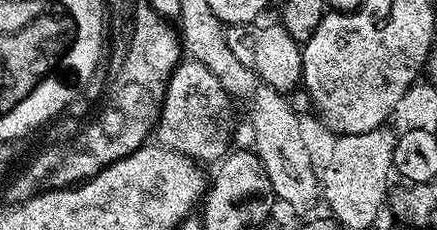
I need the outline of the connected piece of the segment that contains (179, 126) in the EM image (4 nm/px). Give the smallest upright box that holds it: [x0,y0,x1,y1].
[155,61,234,164]

